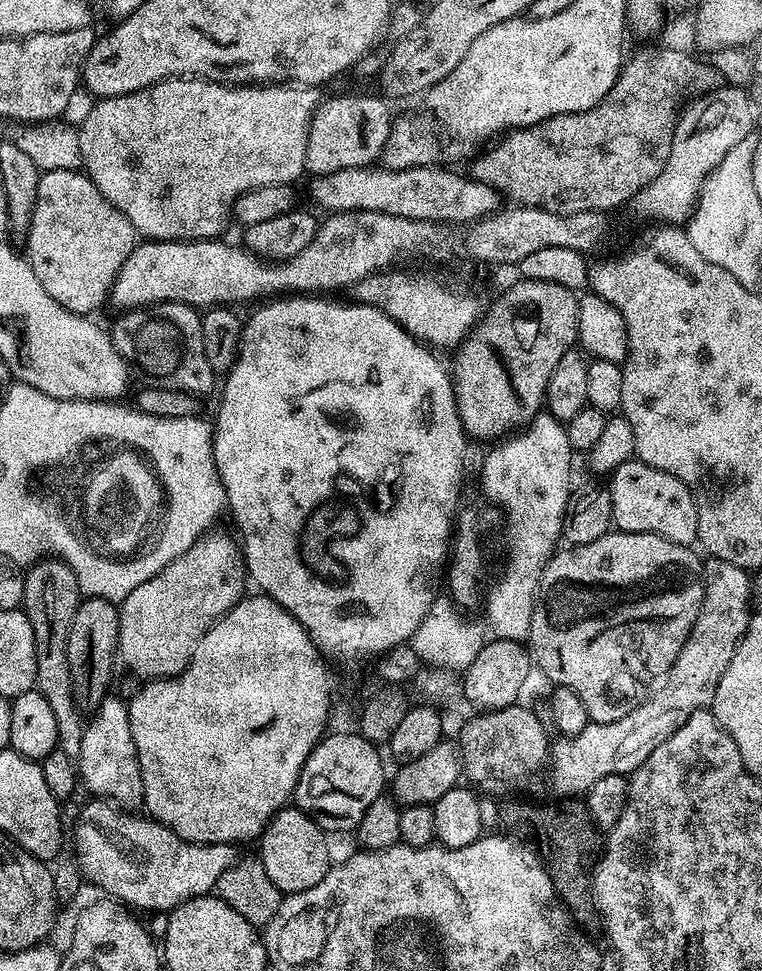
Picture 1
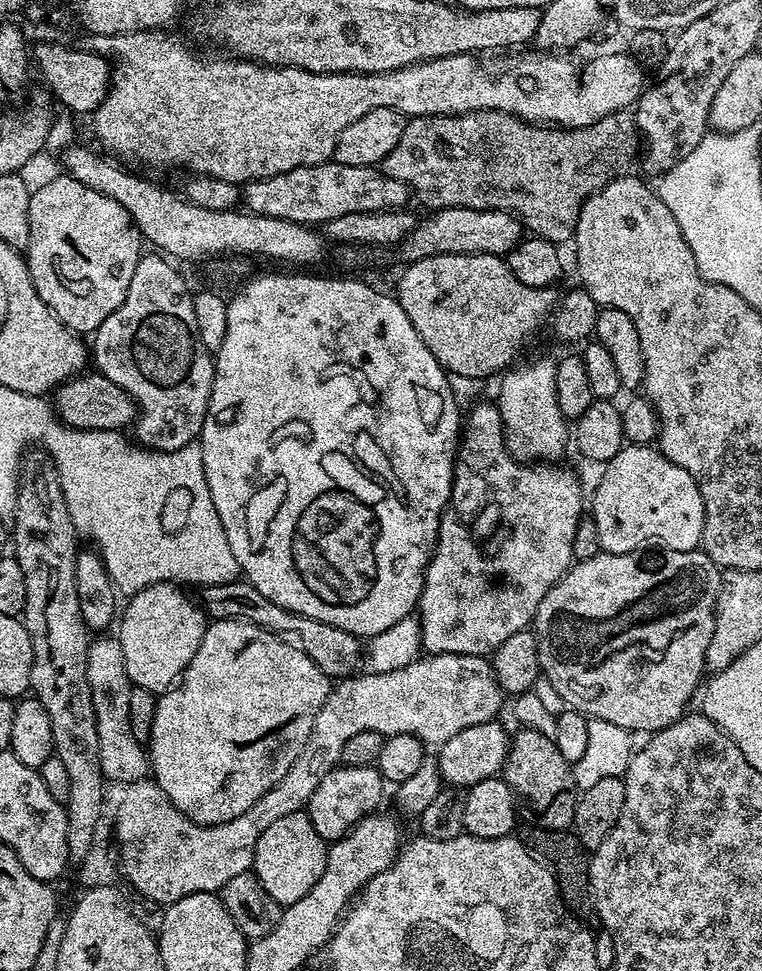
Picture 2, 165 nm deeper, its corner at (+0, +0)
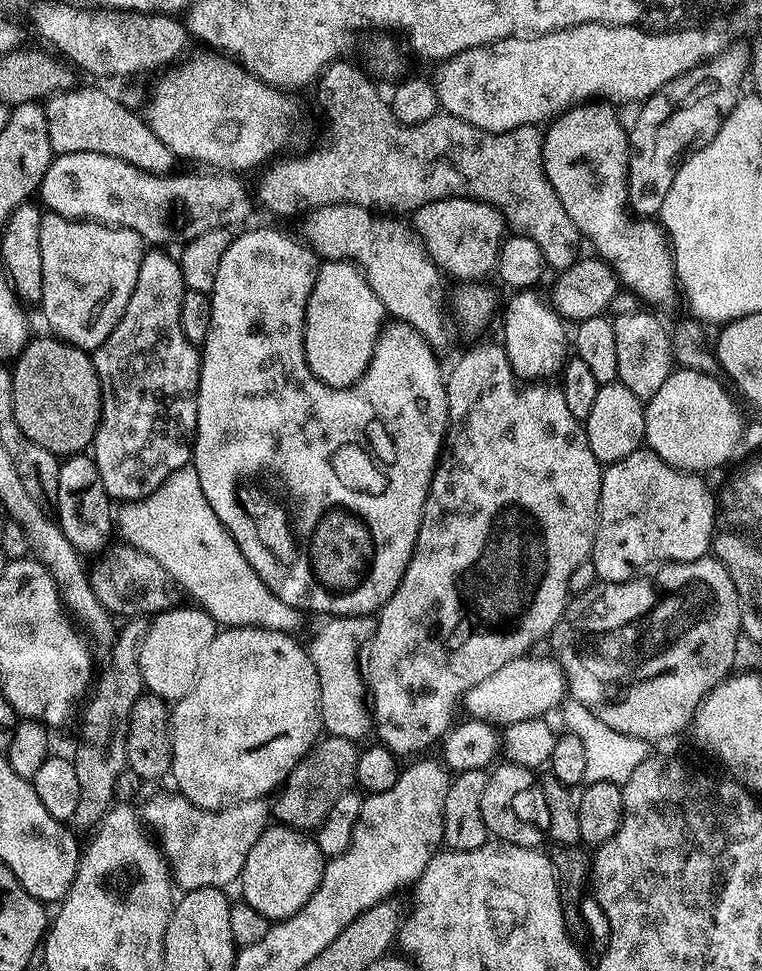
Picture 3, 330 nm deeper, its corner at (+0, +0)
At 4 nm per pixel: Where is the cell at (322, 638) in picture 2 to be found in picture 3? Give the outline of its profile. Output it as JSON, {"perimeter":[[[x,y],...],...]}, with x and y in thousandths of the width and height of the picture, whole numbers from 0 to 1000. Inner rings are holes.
{"perimeter":[[[152,558],[127,577],[131,578],[118,587],[121,607],[129,620],[134,620],[134,624],[148,635],[198,636],[206,630],[222,630],[232,625],[234,602],[218,587],[213,587],[210,580],[197,575],[197,571],[161,558]]]}

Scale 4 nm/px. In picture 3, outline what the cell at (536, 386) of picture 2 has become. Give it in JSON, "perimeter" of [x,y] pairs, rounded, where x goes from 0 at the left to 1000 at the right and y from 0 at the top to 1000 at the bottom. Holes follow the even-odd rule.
{"perimeter":[[[682,299],[676,302],[677,305],[668,313],[667,318],[661,321],[661,350],[659,349],[659,357],[661,364],[667,366],[667,372],[672,378],[672,383],[684,392],[688,393],[714,393],[718,387],[728,388],[735,380],[740,378],[740,372],[748,366],[748,342],[741,331],[735,329],[727,317],[702,305],[705,302],[698,299]]]}

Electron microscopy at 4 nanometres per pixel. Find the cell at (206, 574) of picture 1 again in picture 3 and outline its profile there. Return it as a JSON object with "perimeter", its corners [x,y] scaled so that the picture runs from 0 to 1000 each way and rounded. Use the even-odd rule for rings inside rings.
{"perimeter":[[[232,624],[222,630],[206,630],[198,635],[189,658],[184,660],[181,686],[186,690],[189,708],[217,723],[230,723],[257,705],[262,694],[262,679],[283,655],[286,644],[274,630],[261,624]]]}

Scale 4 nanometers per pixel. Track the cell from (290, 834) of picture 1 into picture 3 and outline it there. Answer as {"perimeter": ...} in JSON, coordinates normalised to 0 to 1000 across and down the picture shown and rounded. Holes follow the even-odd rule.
{"perimeter":[[[364,848],[346,856],[344,863],[333,867],[328,880],[323,880],[323,892],[318,892],[312,913],[319,930],[333,933],[354,950],[381,945],[417,917],[428,883],[417,875],[413,864],[403,856],[378,853]]]}

